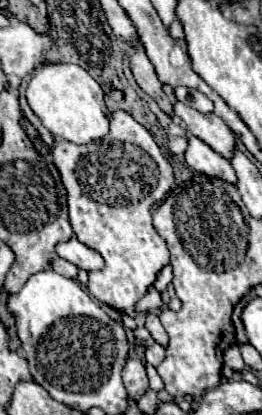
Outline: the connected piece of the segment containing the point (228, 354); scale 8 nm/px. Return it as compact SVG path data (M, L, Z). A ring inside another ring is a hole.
M232 345L232 347L228 347L228 349L224 351L224 365L232 367L234 371L239 373L243 371L245 363L242 355L240 355L240 351L238 351L238 345Z

